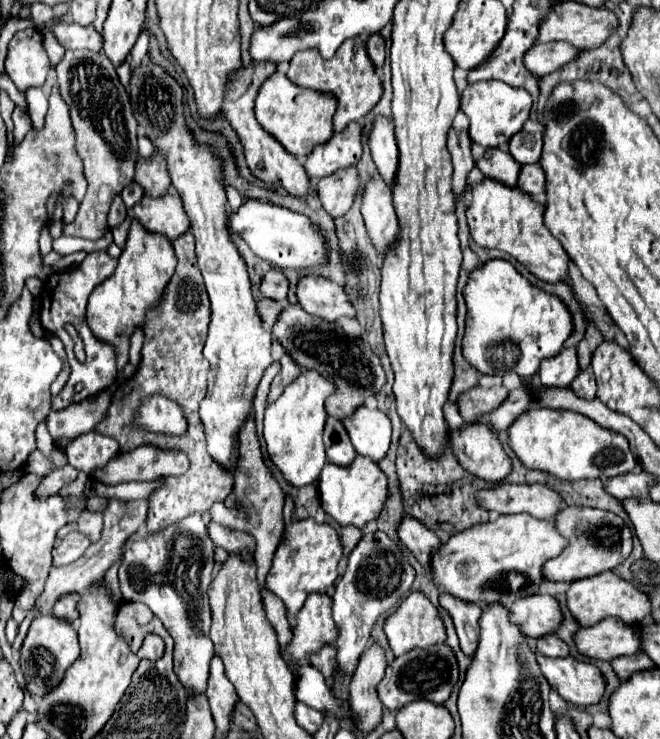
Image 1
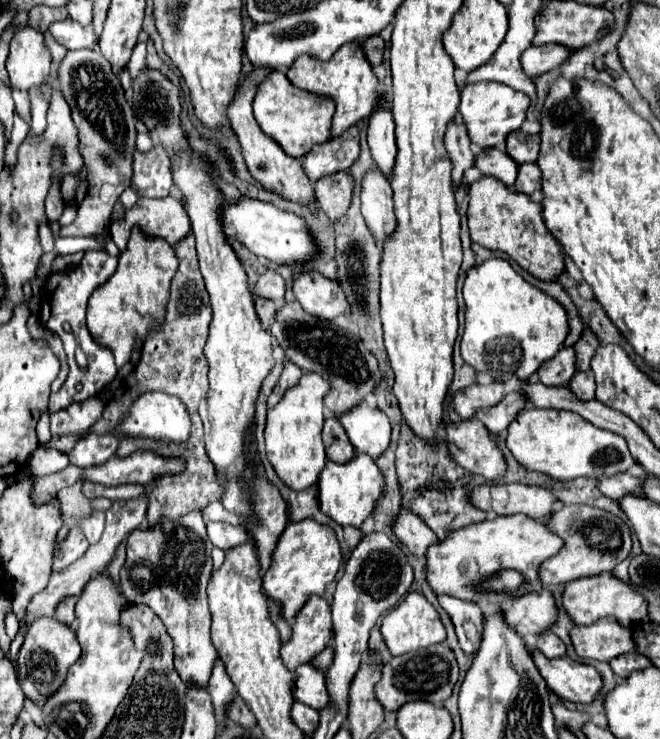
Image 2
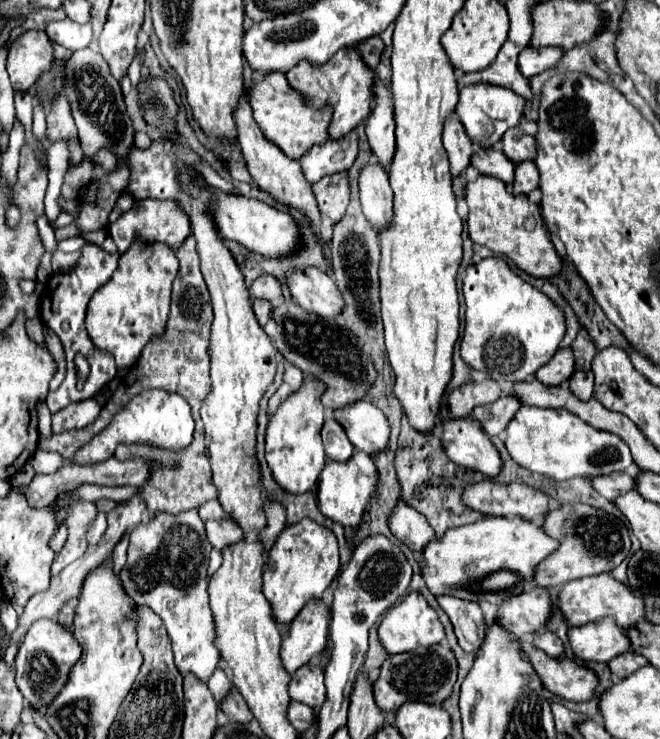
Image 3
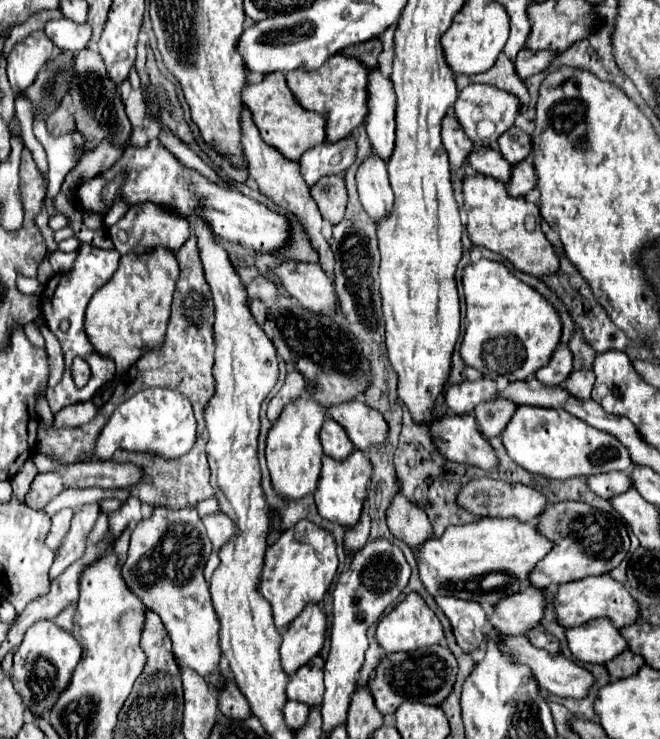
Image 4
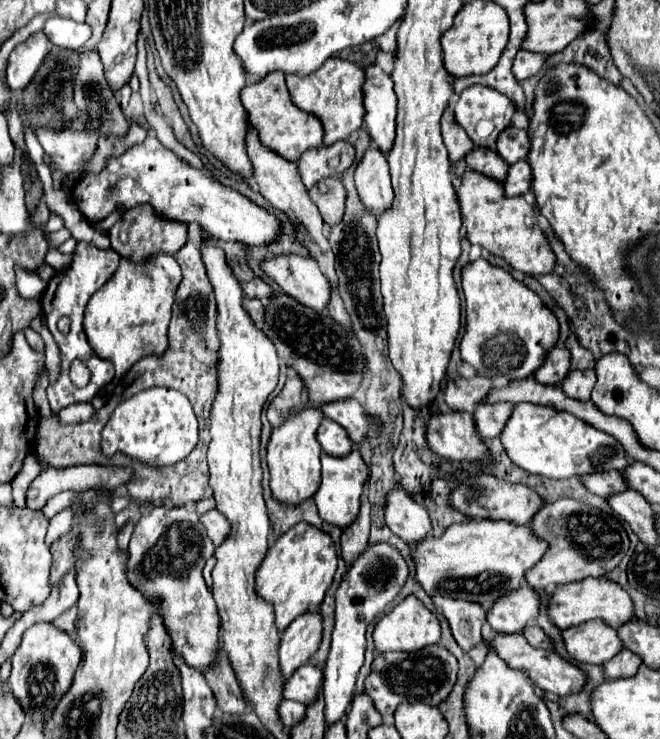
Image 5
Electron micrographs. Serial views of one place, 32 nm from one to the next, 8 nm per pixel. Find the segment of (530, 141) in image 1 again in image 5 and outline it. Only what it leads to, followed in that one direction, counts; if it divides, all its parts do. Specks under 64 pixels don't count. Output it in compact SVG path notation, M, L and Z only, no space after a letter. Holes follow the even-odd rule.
M508 126L500 136L498 136L498 154L508 162L516 164L518 160L528 156L530 140L528 134L516 126Z

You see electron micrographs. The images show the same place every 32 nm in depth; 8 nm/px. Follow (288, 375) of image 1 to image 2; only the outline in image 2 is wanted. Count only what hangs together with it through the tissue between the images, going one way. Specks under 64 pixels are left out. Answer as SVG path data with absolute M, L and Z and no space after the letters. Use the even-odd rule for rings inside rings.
M284 358L284 370L282 370L282 374L280 374L280 378L278 378L272 394L268 396L268 406L274 406L284 396L286 388L294 386L300 380L300 376L302 376L302 370L296 368L288 358Z

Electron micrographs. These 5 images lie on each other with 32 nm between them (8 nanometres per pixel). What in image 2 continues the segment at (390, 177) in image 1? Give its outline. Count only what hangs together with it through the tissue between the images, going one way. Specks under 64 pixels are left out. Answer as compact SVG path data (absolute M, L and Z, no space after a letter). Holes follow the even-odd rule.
M376 110L370 118L368 126L368 146L372 150L372 158L376 168L384 172L384 176L392 176L392 168L396 164L396 138L394 138L394 120L388 110ZM372 170L362 180L362 216L376 240L376 246L382 248L384 240L396 230L396 216L392 208L392 188L390 182L378 172Z

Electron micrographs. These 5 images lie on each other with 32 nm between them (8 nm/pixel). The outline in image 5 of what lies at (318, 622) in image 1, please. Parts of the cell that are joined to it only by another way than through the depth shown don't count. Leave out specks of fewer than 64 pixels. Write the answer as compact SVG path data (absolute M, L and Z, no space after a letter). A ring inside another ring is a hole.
M308 610L298 616L284 632L280 642L280 668L284 678L290 678L296 668L308 662L322 642L322 614L320 610Z

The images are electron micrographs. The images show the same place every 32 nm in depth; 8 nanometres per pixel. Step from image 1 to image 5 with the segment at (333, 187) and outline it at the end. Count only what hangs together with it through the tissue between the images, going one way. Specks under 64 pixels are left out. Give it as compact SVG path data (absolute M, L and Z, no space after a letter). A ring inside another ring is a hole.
M332 176L328 180L320 180L318 184L314 184L314 188L308 194L310 194L312 202L318 206L324 222L334 226L342 220L346 192L344 192L344 184L338 176Z

